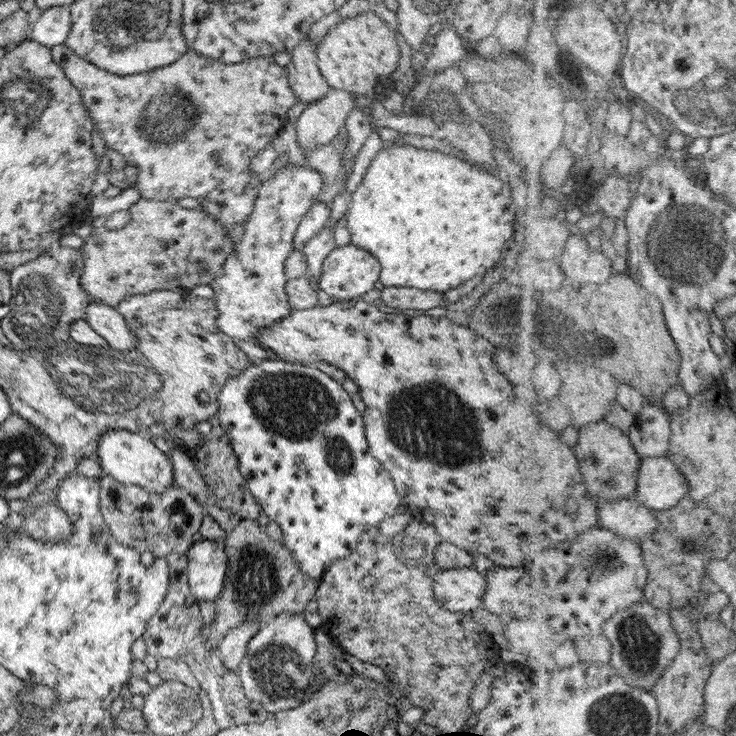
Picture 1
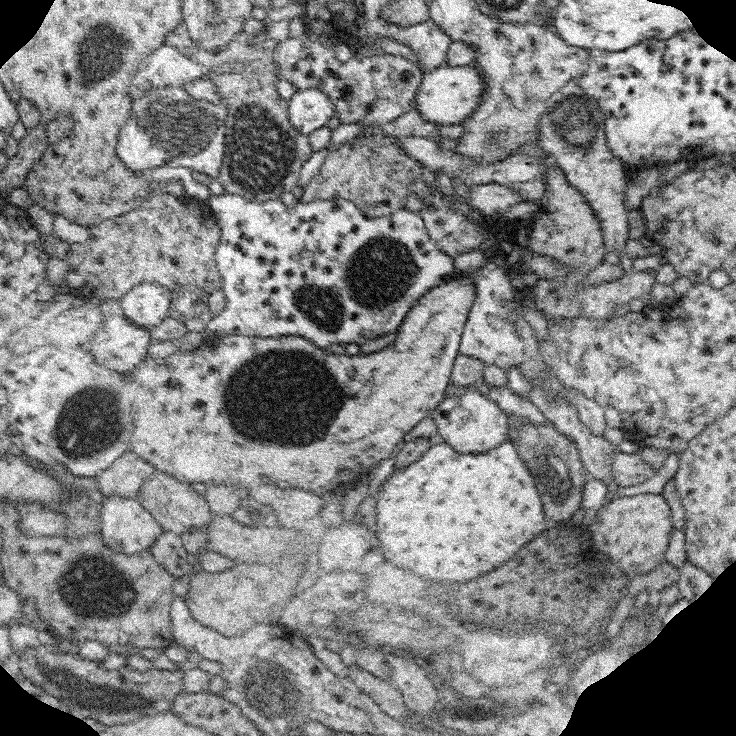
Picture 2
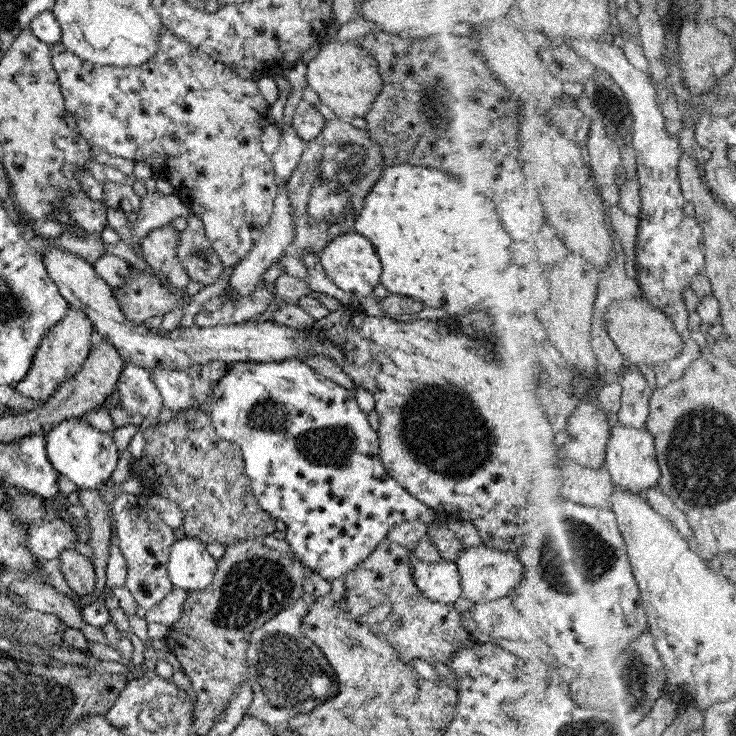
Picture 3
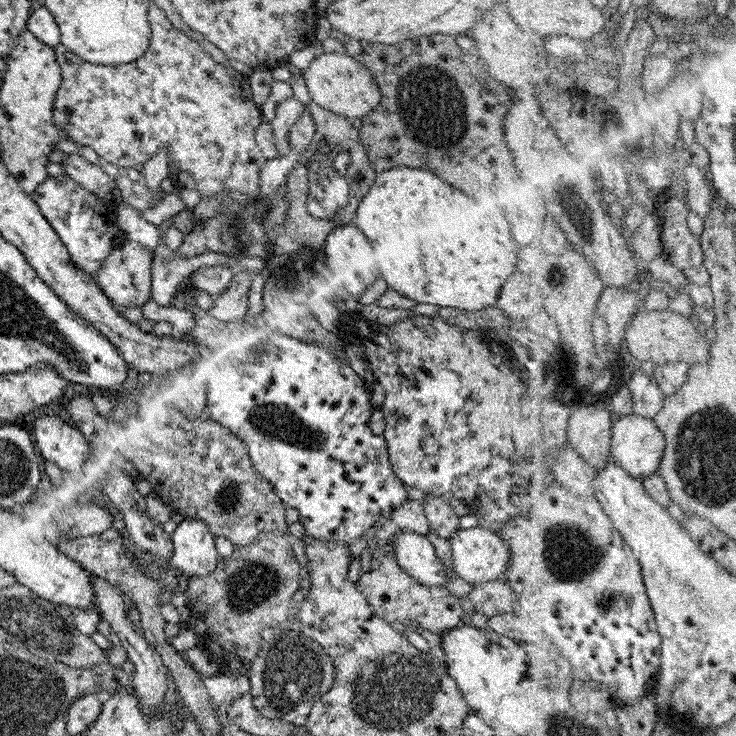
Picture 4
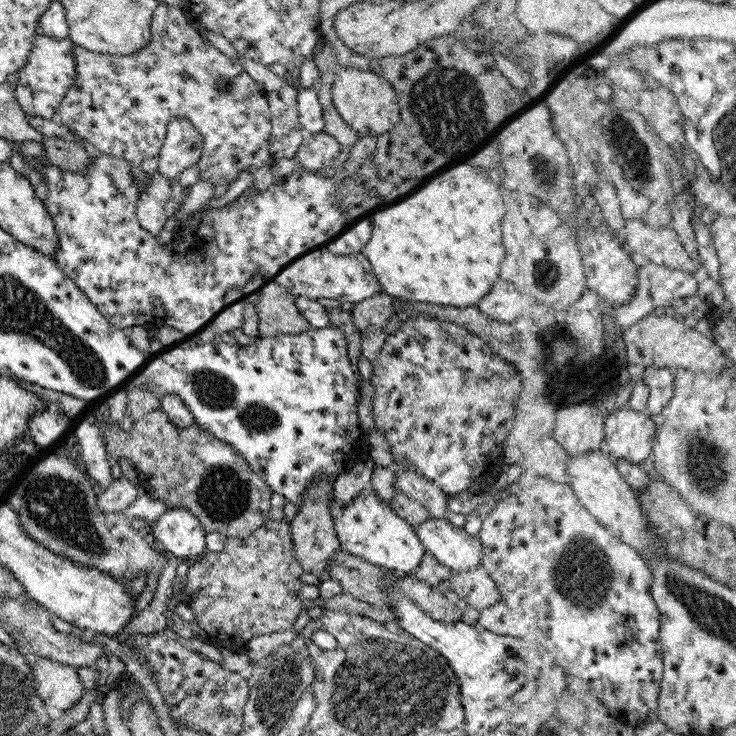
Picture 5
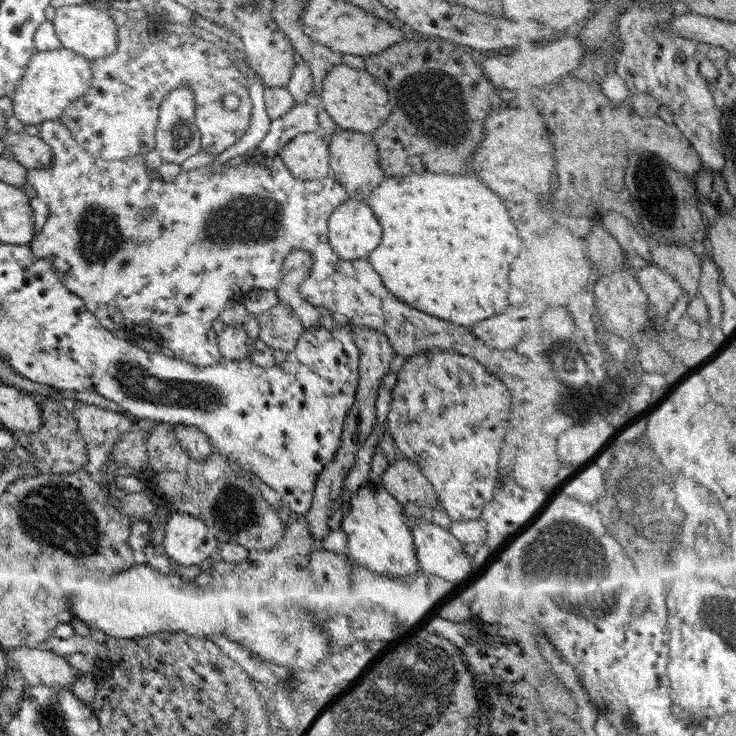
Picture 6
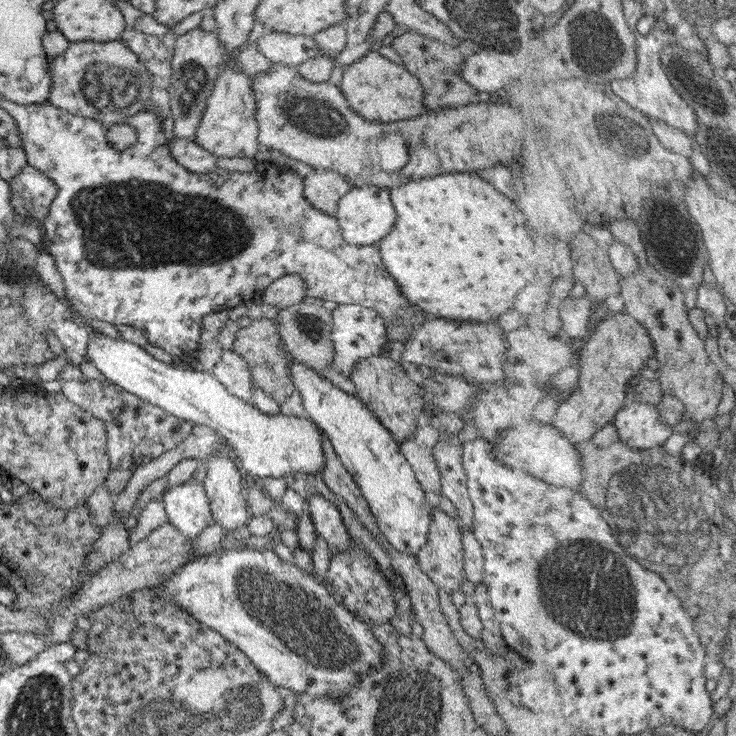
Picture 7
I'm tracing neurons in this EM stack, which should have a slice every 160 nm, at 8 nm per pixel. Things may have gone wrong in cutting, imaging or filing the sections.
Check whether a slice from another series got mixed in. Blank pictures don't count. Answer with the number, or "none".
none

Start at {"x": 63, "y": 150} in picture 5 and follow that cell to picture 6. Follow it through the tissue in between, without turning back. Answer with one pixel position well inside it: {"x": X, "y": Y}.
{"x": 29, "y": 151}

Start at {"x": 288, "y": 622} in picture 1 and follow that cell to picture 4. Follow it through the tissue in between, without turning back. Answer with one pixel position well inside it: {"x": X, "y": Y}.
{"x": 290, "y": 671}

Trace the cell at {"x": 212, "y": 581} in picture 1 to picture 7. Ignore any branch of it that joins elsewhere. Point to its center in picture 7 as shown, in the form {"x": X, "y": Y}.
{"x": 186, "y": 507}

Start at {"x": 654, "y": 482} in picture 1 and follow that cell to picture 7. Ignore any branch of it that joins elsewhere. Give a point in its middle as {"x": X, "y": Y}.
{"x": 639, "y": 425}

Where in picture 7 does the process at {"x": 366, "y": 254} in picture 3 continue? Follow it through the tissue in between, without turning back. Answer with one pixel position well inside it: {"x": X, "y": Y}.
{"x": 364, "y": 214}

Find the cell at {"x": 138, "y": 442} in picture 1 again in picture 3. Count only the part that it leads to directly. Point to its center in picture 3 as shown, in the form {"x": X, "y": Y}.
{"x": 86, "y": 457}

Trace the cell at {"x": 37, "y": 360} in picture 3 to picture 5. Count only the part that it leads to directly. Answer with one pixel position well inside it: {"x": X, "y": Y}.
{"x": 3, "y": 419}

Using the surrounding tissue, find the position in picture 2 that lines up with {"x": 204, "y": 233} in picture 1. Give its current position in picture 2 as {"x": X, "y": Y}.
{"x": 570, "y": 328}

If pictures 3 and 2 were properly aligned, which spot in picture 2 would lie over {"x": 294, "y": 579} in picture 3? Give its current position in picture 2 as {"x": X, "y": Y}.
{"x": 243, "y": 186}

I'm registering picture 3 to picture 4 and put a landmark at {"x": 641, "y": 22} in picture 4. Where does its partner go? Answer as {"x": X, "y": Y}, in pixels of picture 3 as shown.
{"x": 645, "y": 15}

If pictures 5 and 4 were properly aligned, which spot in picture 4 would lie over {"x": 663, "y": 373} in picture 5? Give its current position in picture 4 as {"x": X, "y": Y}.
{"x": 670, "y": 373}

